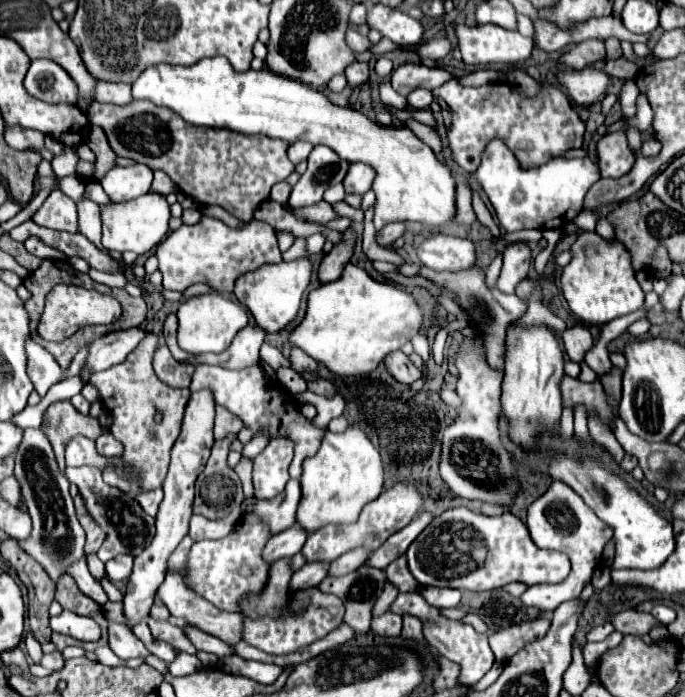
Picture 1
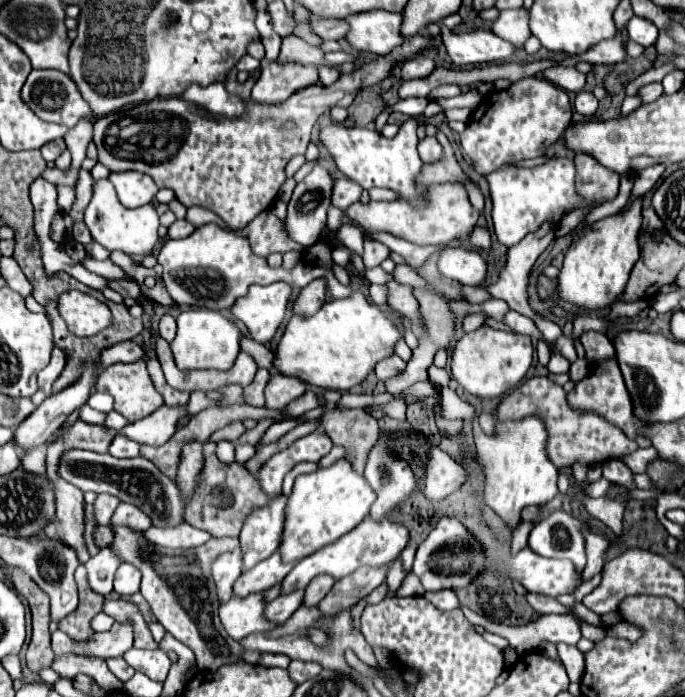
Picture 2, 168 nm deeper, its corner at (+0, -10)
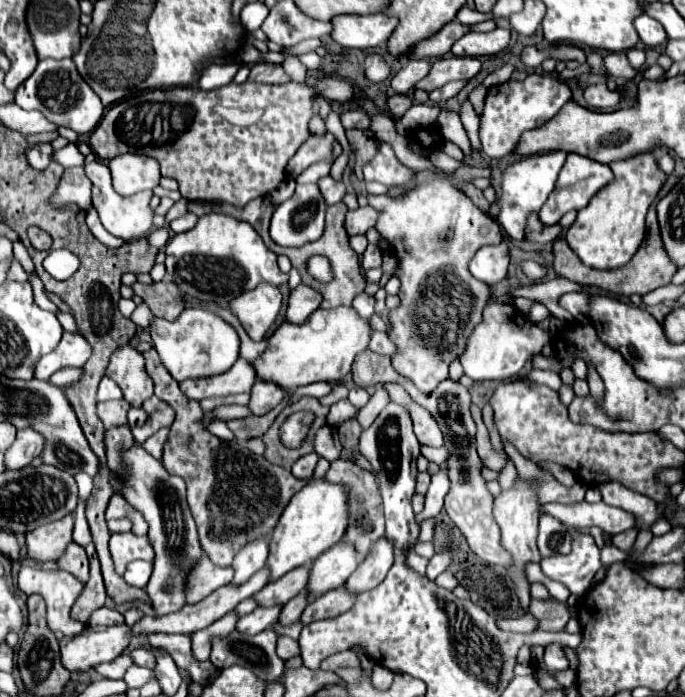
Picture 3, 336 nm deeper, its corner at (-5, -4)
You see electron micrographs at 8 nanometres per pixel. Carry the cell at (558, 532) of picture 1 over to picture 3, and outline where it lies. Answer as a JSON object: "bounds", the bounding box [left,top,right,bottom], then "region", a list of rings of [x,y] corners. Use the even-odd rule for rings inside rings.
{"bounds":[537,516,573,558],"region":[[[541,516],[539,518],[539,538],[537,538],[537,546],[543,558],[553,556],[553,554],[569,554],[571,552],[571,544],[573,538],[569,534],[569,528],[553,518],[553,516]]]}

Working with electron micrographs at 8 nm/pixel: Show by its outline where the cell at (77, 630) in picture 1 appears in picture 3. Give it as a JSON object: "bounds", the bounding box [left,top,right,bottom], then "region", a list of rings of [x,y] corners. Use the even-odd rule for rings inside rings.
{"bounds":[60,626,133,672],"region":[[[87,626],[77,636],[63,636],[60,641],[61,662],[71,672],[87,672],[91,666],[111,662],[121,656],[133,638],[133,630],[121,626]]]}

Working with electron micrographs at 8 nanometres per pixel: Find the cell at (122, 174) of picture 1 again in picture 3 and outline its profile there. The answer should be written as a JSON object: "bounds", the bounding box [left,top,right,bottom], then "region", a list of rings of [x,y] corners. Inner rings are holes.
{"bounds":[109,154,159,196],"region":[[[123,154],[109,162],[109,170],[113,176],[113,188],[121,196],[133,196],[143,190],[153,190],[159,180],[159,164],[153,158]]]}

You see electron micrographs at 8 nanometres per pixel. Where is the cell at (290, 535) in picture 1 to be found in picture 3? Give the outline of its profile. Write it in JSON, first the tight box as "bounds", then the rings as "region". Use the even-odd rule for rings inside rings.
{"bounds":[133,566,269,634],"region":[[[263,566],[263,568],[261,568],[257,574],[253,574],[247,582],[243,582],[243,584],[225,584],[225,586],[221,586],[219,590],[215,590],[209,598],[201,600],[199,604],[187,604],[187,606],[181,608],[179,612],[167,614],[167,616],[161,616],[161,618],[157,618],[157,616],[145,616],[141,622],[137,622],[137,624],[133,626],[133,632],[135,632],[135,634],[147,634],[147,632],[193,634],[193,632],[197,632],[197,630],[203,630],[203,628],[209,626],[209,624],[213,624],[213,622],[215,622],[217,618],[221,618],[223,614],[231,612],[241,600],[245,600],[245,598],[249,598],[249,596],[255,596],[255,594],[257,594],[259,590],[263,590],[267,584],[269,584],[269,568]]]}

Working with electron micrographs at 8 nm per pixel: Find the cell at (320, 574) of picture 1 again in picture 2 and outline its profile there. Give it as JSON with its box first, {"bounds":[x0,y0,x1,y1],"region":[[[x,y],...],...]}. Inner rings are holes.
{"bounds":[264,590,304,624],"region":[[[296,590],[292,594],[288,594],[288,596],[274,598],[270,604],[266,604],[264,618],[268,622],[272,622],[272,624],[282,624],[284,620],[288,620],[288,616],[292,616],[292,612],[296,608],[300,608],[302,596],[304,596],[304,590]]]}

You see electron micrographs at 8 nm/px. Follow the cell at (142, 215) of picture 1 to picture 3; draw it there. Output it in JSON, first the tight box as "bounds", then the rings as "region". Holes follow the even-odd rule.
{"bounds":[85,160,153,242],"region":[[[95,160],[95,162],[87,164],[85,172],[87,172],[89,180],[93,182],[93,208],[99,212],[101,224],[105,226],[107,232],[115,234],[117,238],[123,238],[125,242],[131,242],[131,240],[137,240],[137,238],[145,238],[153,230],[153,210],[149,206],[153,192],[149,192],[149,190],[139,192],[131,198],[119,196],[111,186],[111,172],[109,172],[107,164],[101,164],[101,160]]]}

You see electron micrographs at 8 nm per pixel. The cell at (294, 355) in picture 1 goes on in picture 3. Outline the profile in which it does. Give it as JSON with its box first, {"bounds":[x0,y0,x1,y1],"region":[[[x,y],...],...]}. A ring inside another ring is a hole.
{"bounds":[249,378,289,416],"region":[[[257,378],[255,384],[253,384],[253,390],[251,390],[249,408],[251,408],[253,414],[263,416],[263,414],[267,414],[269,410],[273,410],[275,406],[279,406],[287,394],[289,394],[289,392],[283,390],[279,384],[275,384],[275,382],[265,382],[265,380]]]}

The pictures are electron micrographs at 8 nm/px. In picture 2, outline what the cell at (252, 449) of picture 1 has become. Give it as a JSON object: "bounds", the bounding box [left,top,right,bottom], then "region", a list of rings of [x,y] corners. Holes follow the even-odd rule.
{"bounds":[262,418,298,444],"region":[[[294,418],[294,420],[284,420],[284,422],[276,422],[276,424],[272,424],[272,426],[268,428],[268,432],[264,434],[262,444],[276,442],[280,436],[284,436],[286,432],[290,432],[290,430],[292,430],[292,428],[296,428],[296,426],[298,426],[298,418]]]}

